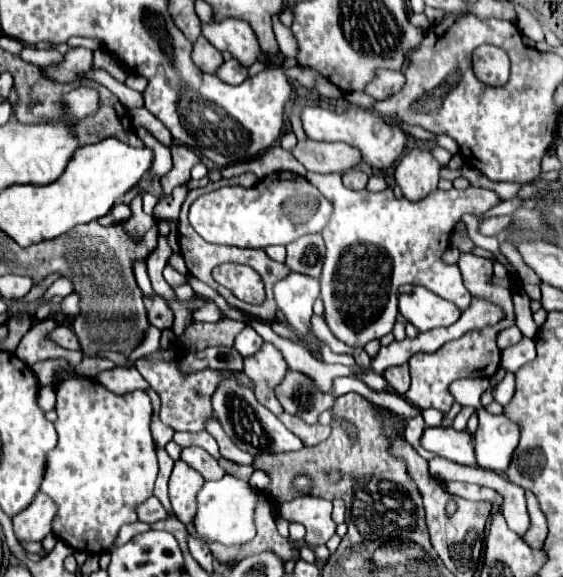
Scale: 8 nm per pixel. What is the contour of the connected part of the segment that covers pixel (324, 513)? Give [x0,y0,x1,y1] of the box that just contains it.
[280,497,336,561]

